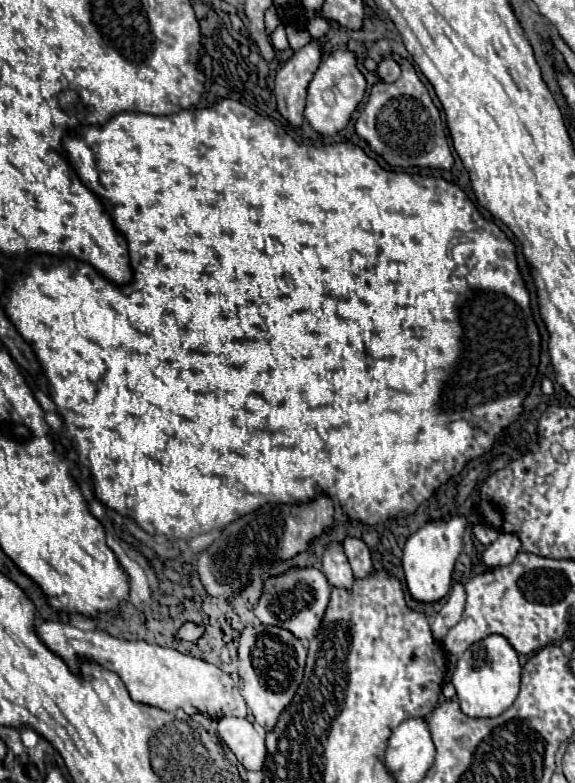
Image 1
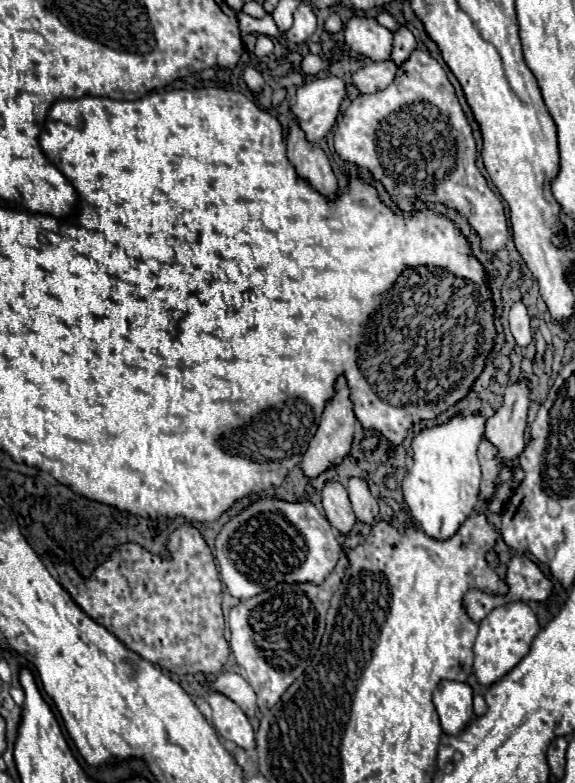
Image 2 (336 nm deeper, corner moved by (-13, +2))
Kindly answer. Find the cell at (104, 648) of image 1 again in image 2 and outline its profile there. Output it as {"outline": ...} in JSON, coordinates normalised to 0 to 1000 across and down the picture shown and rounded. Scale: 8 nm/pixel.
{"outline":[[[386,860],[369,870],[365,880],[379,883],[379,885],[390,885],[410,900],[417,900],[417,905],[431,916],[442,916],[442,911],[445,911],[445,885],[424,865],[410,862],[410,860]]]}

